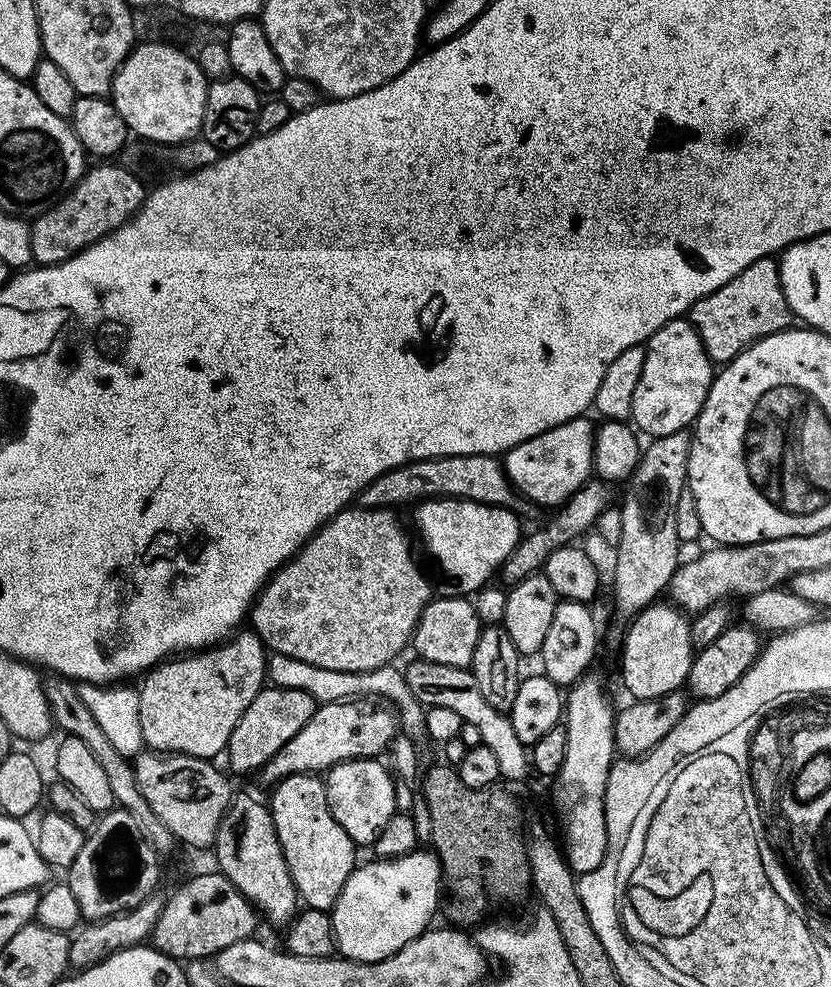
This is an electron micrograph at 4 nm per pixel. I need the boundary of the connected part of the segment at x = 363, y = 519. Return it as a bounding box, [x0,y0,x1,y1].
[250,506,434,672]

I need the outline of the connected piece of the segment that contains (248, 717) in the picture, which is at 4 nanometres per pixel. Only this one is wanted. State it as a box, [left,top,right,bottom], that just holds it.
[226,686,318,774]

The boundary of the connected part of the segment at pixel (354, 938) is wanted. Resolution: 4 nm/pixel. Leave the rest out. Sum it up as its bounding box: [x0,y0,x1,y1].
[330,850,441,964]

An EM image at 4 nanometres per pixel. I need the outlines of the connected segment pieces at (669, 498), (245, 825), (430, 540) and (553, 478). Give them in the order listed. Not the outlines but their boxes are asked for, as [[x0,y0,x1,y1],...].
[[612,430,691,618],[215,795,296,926],[414,498,522,598],[502,415,596,510]]

